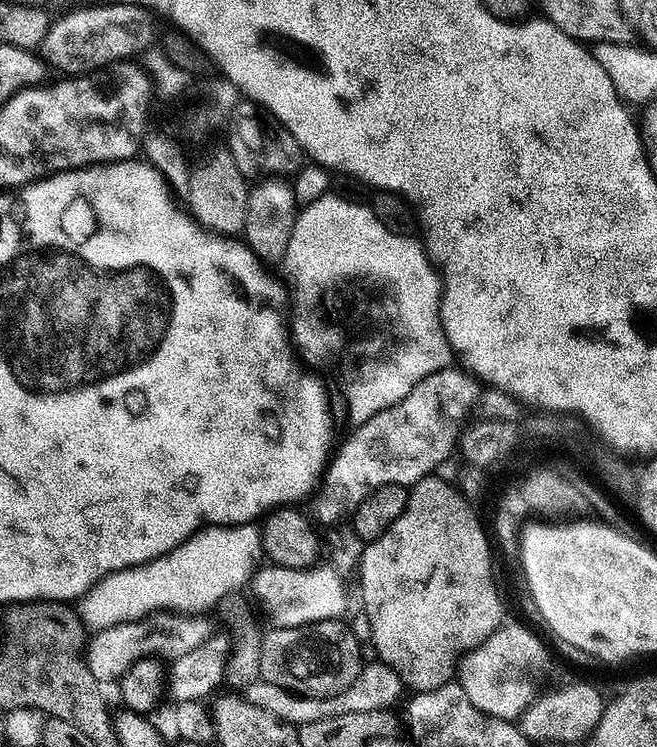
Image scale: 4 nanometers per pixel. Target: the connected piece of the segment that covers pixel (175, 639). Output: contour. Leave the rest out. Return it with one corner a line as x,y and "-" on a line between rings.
157,612
142,620
131,620
128,624
115,624
113,628
102,628
96,636
87,641
86,659
90,674
101,682
116,680
125,675
134,666
134,662
155,658
161,662
171,662
198,650
210,635
205,617
200,614
177,614
174,612

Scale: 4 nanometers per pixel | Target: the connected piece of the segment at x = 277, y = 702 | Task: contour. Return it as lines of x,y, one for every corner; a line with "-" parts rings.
373,662
373,664
365,663
361,667
358,678
354,678
354,682
350,682
350,686
336,696
323,698
297,696
294,692
289,692
280,686
271,685
270,682
257,678
247,685
246,699
252,704
262,706
262,710
274,714
280,720
299,726
327,716
362,714
362,710
378,710
379,708
391,709
395,705
395,700
399,698
400,692
402,693
402,685
398,674
394,674
394,670
390,666

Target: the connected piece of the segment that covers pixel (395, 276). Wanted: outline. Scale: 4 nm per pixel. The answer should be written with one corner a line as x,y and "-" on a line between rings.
335,194
323,196
314,202
303,205
297,211
293,233
290,234
289,245
286,247
282,261
283,267
288,267
288,272
292,276
294,288
292,292
292,316
290,312
290,339
295,351
305,365
316,370
321,370
320,368
324,367
333,368
340,375
340,388
344,391
348,412
353,416
353,421
356,424
366,422
370,418
374,418
374,414
378,414
379,411
386,410
400,402
427,375
449,367
454,356
440,326
440,276
432,267
428,254
424,251
423,243
417,237
415,240
415,235
403,236
386,230
386,226
382,226
380,216
375,211
373,212
364,204
355,204
354,201
347,200
344,196
335,196

